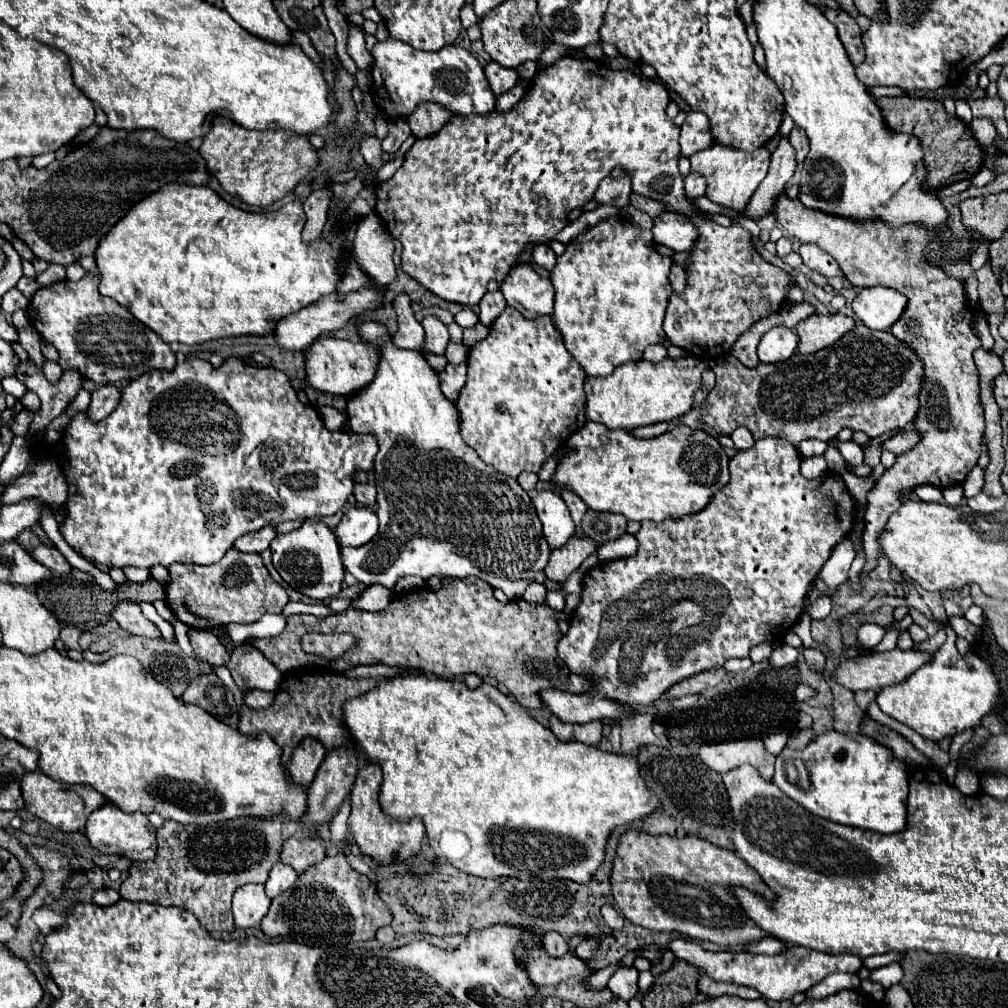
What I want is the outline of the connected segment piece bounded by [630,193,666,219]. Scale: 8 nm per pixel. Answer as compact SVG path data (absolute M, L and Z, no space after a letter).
M632 193L632 195L630 195L630 203L632 203L636 209L646 211L646 213L648 213L648 215L653 219L666 212L666 208L665 205L663 207L663 203L654 201L653 199L648 199L648 197L642 197L642 195L636 195L636 193Z

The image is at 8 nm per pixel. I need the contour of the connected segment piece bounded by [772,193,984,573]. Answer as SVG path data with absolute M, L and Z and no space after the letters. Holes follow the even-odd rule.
M786 193L778 197L772 213L788 235L796 237L800 243L810 243L830 253L856 289L886 285L908 297L908 313L904 313L888 333L898 341L904 341L904 345L908 345L924 363L924 377L918 395L920 409L914 419L914 431L920 435L920 441L912 449L896 455L894 467L886 469L866 497L868 505L862 515L866 525L862 543L866 551L864 573L868 573L876 567L880 555L876 537L884 529L890 513L902 505L902 497L922 483L936 487L960 485L982 453L984 415L978 397L978 371L972 359L972 353L982 345L974 331L976 313L968 303L964 283L944 273L940 265L932 265L926 257L924 249L928 249L932 233L922 229L922 225L902 225L892 229L880 219L864 221L812 211L800 205L800 201L788 199ZM902 241L908 241L908 251L900 249Z

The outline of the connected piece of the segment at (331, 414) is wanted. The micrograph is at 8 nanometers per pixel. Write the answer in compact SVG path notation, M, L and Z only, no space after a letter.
M328 405L320 407L320 413L322 413L322 419L324 419L324 425L332 431L338 431L340 427L344 427L344 423L348 419L344 411L340 411L336 407L328 407Z

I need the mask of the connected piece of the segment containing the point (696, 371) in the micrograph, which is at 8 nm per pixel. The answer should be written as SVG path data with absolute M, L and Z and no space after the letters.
M698 357L684 359L664 359L660 363L650 361L632 361L614 369L608 377L588 377L586 383L592 387L592 409L600 415L600 423L608 429L626 429L632 431L636 427L670 421L690 411L694 393L700 389L700 375L708 365Z

